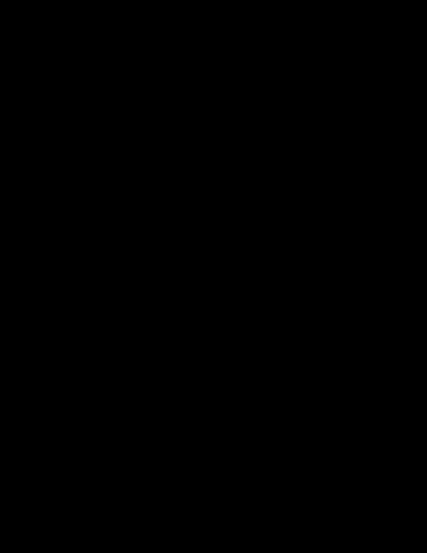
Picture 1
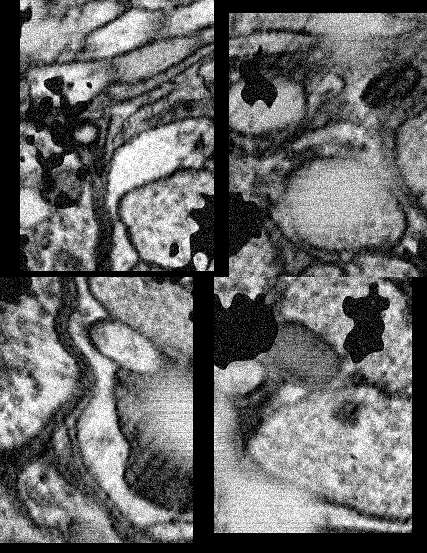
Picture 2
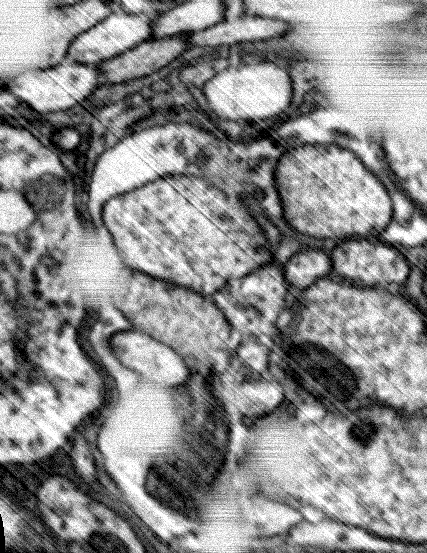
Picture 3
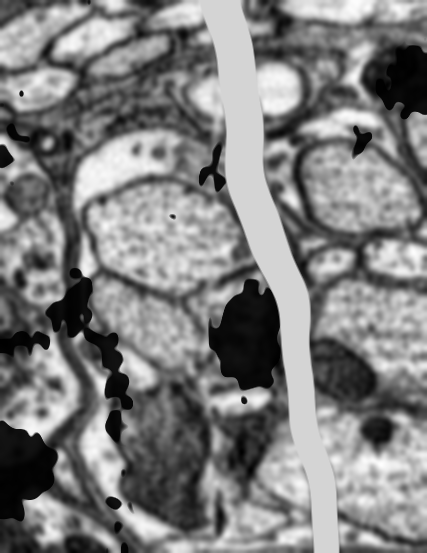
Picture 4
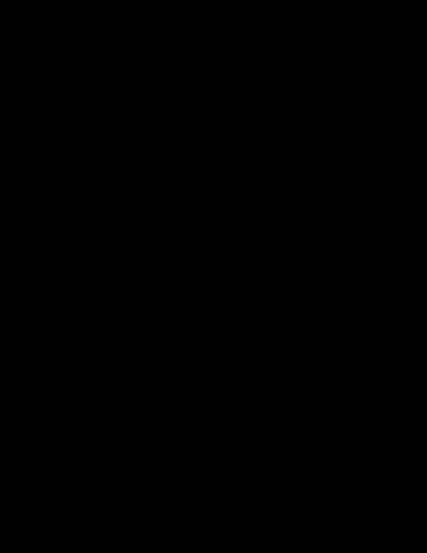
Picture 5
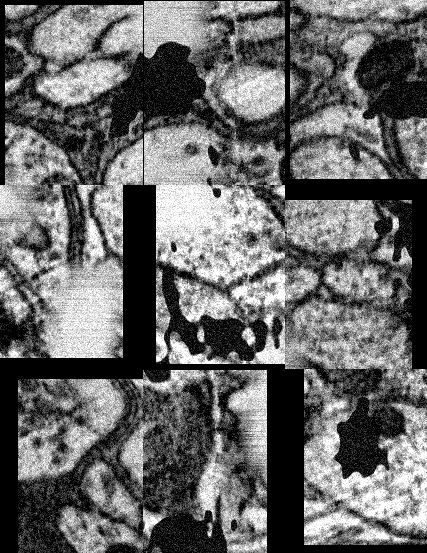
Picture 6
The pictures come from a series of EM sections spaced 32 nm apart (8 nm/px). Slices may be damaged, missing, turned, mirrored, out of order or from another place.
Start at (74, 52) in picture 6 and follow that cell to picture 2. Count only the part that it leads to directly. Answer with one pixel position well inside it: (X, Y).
(54, 40)

